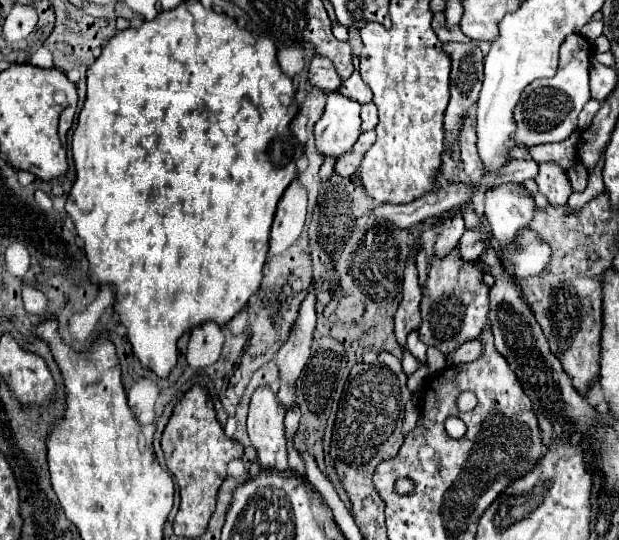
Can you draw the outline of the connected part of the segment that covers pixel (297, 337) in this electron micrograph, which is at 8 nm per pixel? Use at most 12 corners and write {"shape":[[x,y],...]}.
{"shape":[[315,288],[301,304],[289,340],[277,354],[277,398],[297,400],[295,380],[311,356],[317,322]]}

